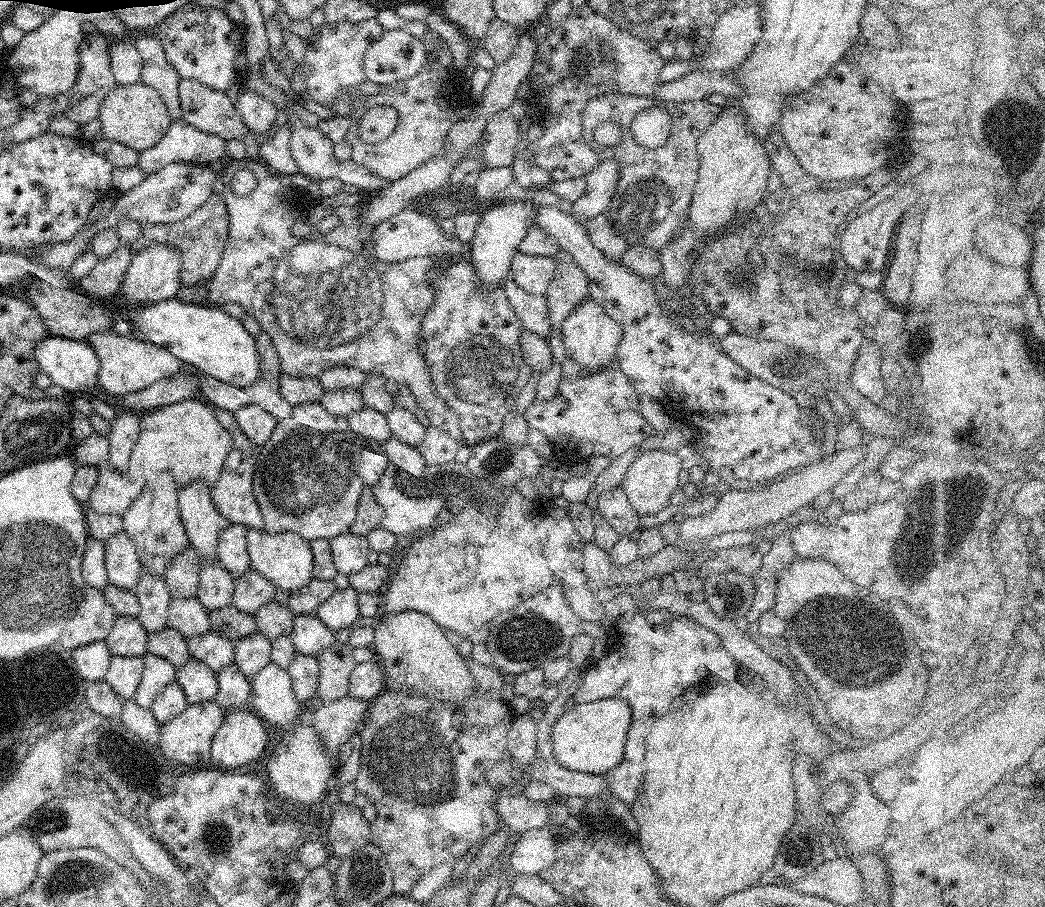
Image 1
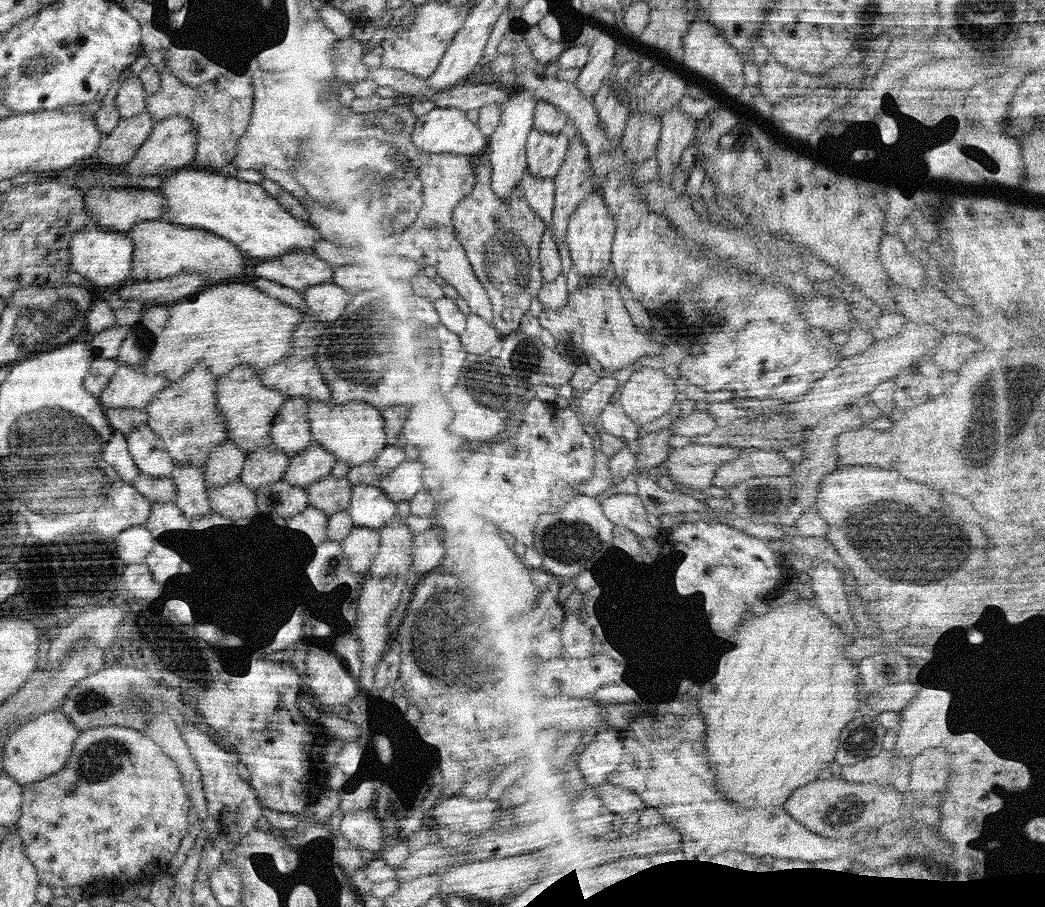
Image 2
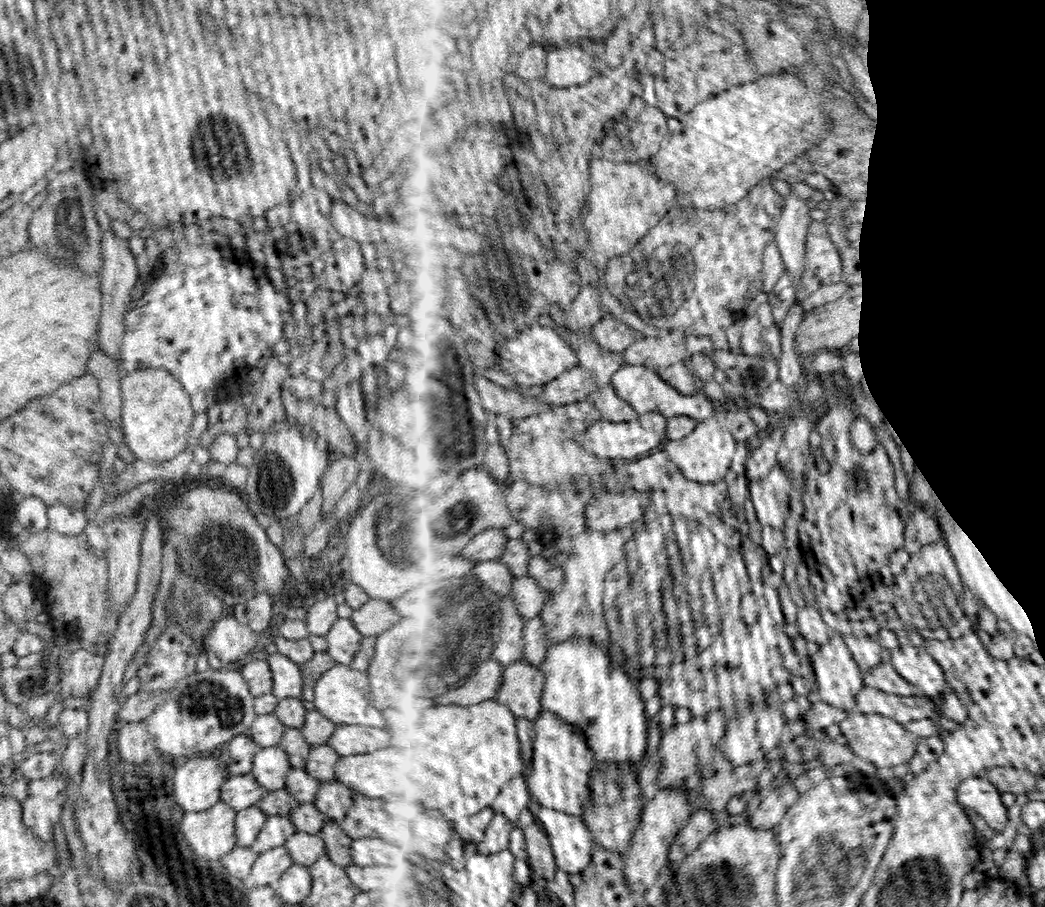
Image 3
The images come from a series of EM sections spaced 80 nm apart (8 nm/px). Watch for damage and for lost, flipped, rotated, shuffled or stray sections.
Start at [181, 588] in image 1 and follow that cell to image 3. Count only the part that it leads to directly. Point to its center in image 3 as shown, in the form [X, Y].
[334, 800]

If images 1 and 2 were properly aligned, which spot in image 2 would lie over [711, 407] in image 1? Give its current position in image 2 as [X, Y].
[701, 321]

